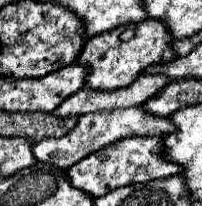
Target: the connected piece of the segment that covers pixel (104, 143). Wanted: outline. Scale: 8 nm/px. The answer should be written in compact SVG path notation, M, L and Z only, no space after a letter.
M128 107L128 109L114 109L114 111L102 111L102 113L88 113L82 115L76 123L76 127L66 133L60 139L42 139L40 143L32 145L32 153L36 157L36 161L40 163L48 163L56 169L68 169L74 163L78 163L80 159L88 157L90 153L104 149L124 137L162 137L174 133L174 125L166 119L166 117L156 117L146 113L142 107Z

